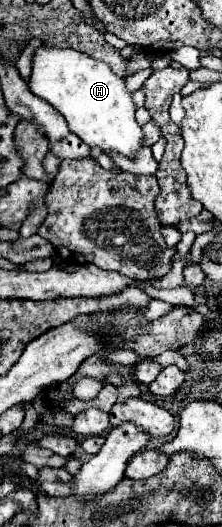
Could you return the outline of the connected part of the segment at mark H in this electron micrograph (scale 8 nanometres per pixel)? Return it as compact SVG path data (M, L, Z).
M38 48L32 60L28 86L34 96L56 108L66 118L70 132L74 132L90 148L116 152L134 160L138 150L146 146L142 126L134 118L136 106L132 92L126 88L124 78L116 76L106 64L78 50Z

